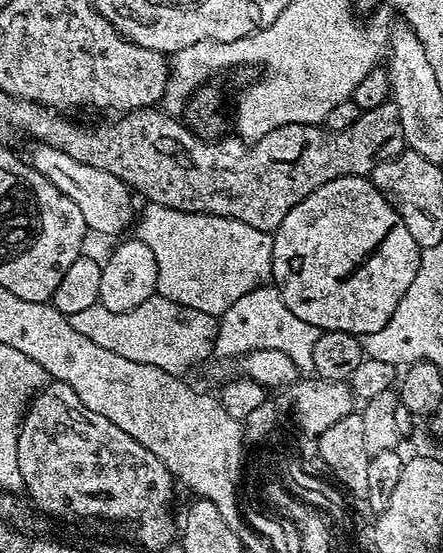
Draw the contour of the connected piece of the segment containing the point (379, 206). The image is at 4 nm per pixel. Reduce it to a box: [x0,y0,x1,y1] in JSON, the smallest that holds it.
[270,176,420,338]

